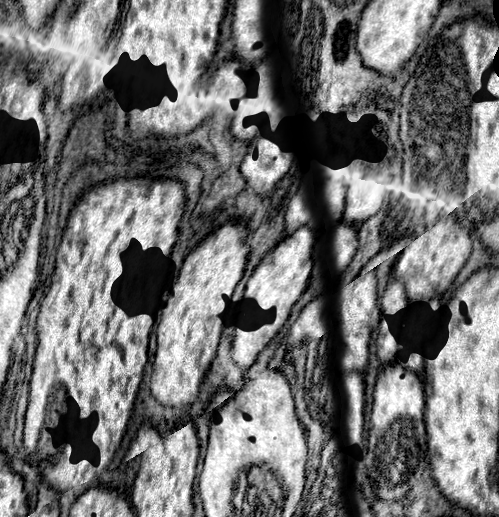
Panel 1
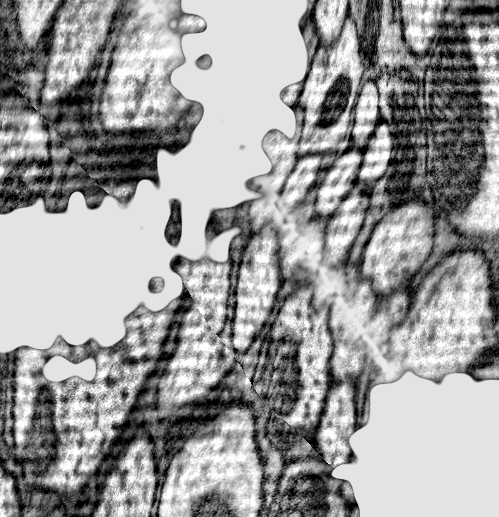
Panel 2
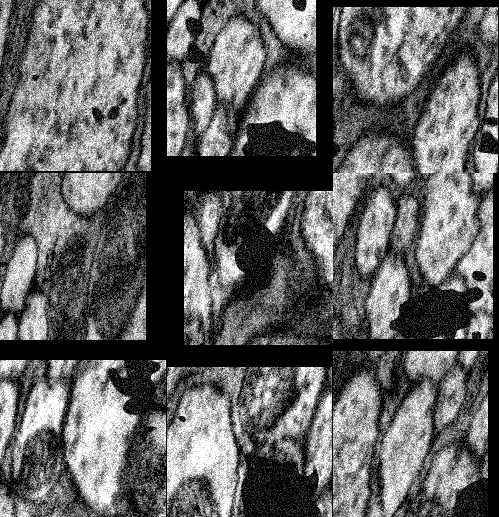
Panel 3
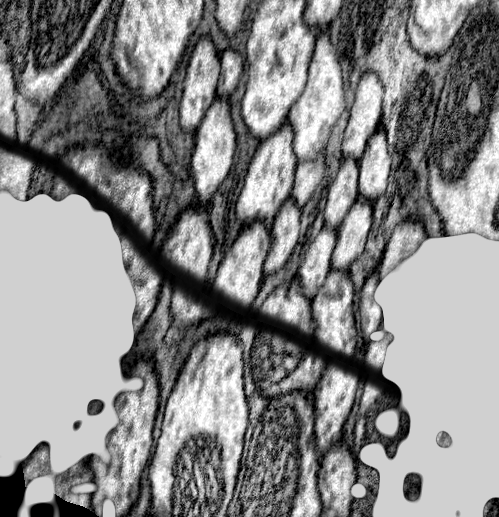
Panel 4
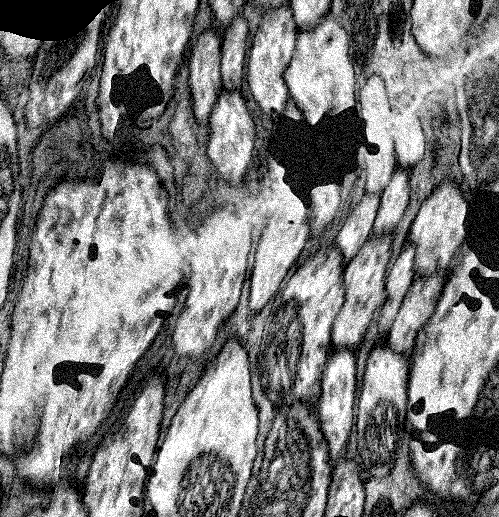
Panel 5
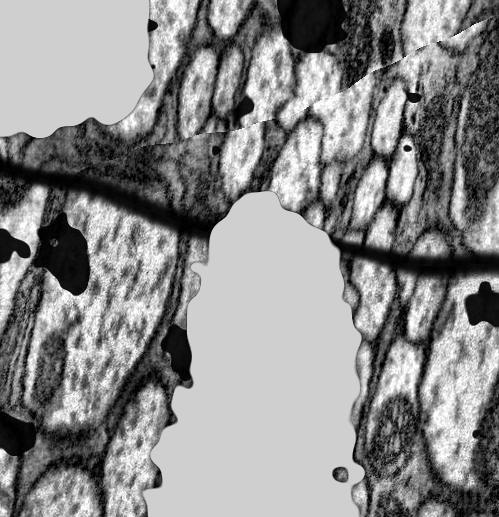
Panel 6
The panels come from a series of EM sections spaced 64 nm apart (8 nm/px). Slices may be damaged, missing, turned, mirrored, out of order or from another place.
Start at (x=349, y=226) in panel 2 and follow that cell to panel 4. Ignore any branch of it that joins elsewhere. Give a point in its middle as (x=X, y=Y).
(x=352, y=233)

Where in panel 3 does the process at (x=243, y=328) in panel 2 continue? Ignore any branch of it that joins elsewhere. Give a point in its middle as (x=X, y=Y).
(x=411, y=435)

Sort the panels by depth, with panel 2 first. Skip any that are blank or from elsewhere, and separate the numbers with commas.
2, 1, 5, 6, 3, 4

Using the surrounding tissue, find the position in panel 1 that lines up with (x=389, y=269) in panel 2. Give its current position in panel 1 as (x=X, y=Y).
(x=422, y=283)

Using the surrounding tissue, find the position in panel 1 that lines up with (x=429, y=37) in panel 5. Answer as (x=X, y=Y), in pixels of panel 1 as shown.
(x=375, y=50)

